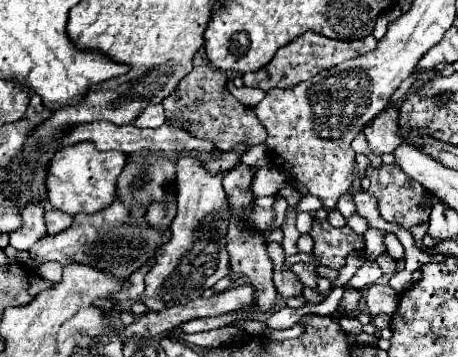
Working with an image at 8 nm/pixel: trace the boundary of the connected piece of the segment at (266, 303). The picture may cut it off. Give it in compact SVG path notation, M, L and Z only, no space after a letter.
M232 221L226 241L232 271L240 271L248 277L252 287L256 287L256 305L264 313L270 311L276 305L276 287L272 283L274 269L260 233L244 231L236 221Z

